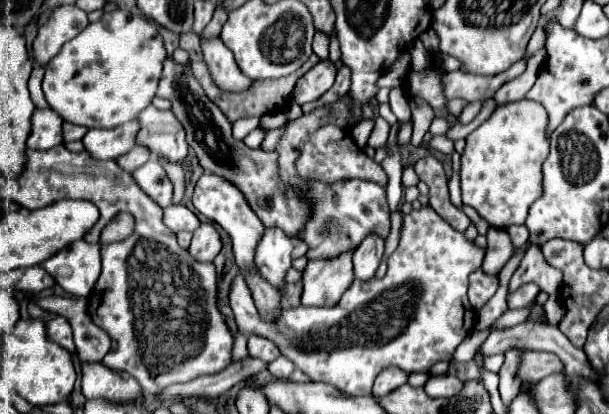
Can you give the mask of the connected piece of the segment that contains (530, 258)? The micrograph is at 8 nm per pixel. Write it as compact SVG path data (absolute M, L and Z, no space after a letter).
M538 245L528 247L520 267L516 269L516 273L510 279L508 293L514 293L520 285L529 282L536 283L541 291L549 295L549 298L550 295L558 295L559 299L562 273L560 273L560 269L556 269L556 267L546 263L546 259L544 259L544 255L542 255Z

